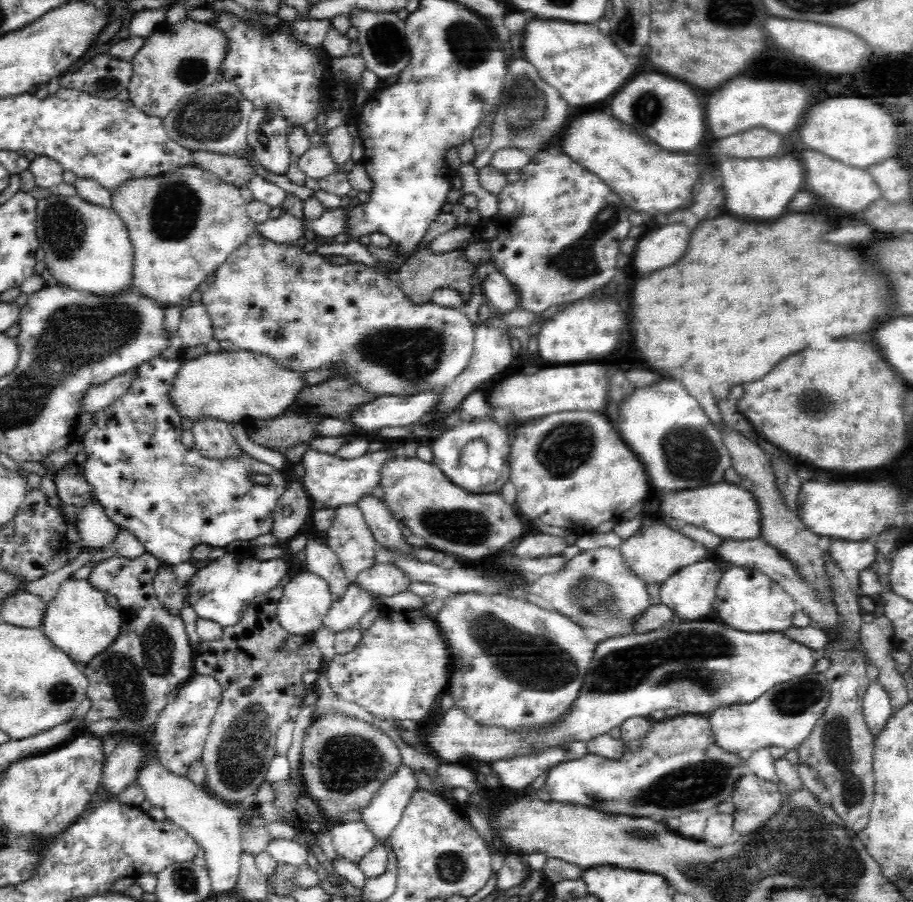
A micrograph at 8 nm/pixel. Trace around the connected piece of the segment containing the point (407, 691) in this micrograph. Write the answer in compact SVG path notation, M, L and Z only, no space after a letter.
M432 616L418 622L406 620L404 624L376 622L366 630L355 649L334 657L327 678L340 699L368 709L377 719L421 723L430 718L441 696L446 694L450 649Z

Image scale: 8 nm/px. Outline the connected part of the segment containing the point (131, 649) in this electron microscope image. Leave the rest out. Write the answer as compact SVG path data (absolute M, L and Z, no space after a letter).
M145 552L135 559L112 557L90 567L87 580L94 589L101 593L115 596L122 614L122 632L118 638L104 651L98 653L82 671L88 679L87 698L92 707L87 711L80 725L80 730L94 733L95 737L105 740L117 736L121 740L126 737L145 738L154 722L161 714L162 708L169 704L170 692L180 689L193 675L194 651L188 646L185 626L180 617L174 617L168 609L160 604L153 590L154 575L157 574L159 561Z

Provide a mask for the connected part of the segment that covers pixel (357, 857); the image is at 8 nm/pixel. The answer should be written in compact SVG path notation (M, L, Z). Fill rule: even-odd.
M357 821L340 822L330 830L337 856L358 866L359 861L376 845L374 836L366 825Z

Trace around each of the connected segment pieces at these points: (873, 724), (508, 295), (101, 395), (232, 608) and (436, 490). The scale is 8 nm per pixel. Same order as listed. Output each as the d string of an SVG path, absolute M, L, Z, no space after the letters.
M872 681L863 697L863 717L872 736L877 737L891 717L891 701L885 688Z
M496 270L490 273L479 284L486 302L498 312L506 313L516 309L518 295L514 287L508 283L508 279Z
M130 368L121 375L114 376L108 382L90 387L85 392L81 400L81 412L98 412L104 408L108 408L119 396L122 396L131 384L132 377L135 376L135 369Z
M227 552L218 560L210 561L206 567L196 569L196 573L185 586L185 601L194 609L198 619L212 620L226 629L241 620L243 612L252 600L278 587L280 578L288 570L290 570L290 562L284 562L283 557L256 562L252 558L242 560Z
M391 458L379 469L384 504L402 520L413 534L418 534L435 551L458 556L466 563L480 563L494 558L524 536L526 528L516 516L518 510L502 498L500 492L477 495L455 485L441 469L412 458Z

